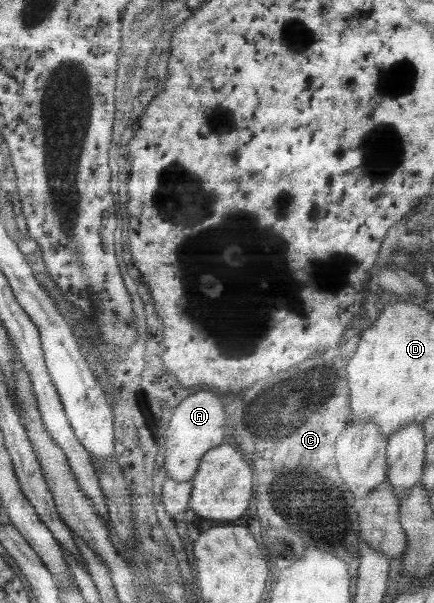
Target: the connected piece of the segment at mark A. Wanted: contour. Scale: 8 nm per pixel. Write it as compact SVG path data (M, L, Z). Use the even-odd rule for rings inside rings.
M198 391L194 395L184 397L182 403L174 409L168 421L168 429L165 430L162 463L167 477L177 482L188 481L194 475L196 465L199 464L204 452L222 443L224 437L222 425L224 425L224 411L216 395L208 391Z

